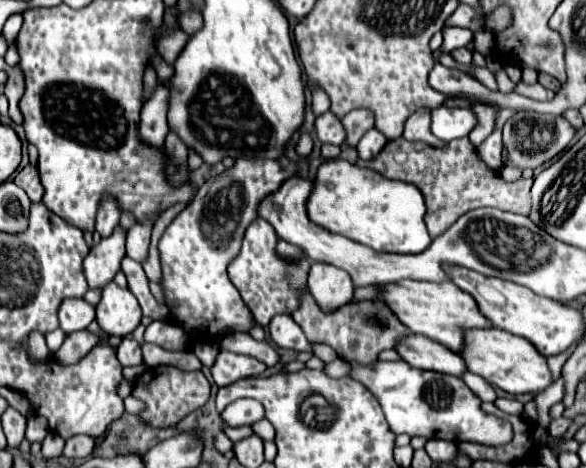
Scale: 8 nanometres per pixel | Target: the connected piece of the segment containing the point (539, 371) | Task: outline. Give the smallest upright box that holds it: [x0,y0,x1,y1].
[458,327,552,395]

